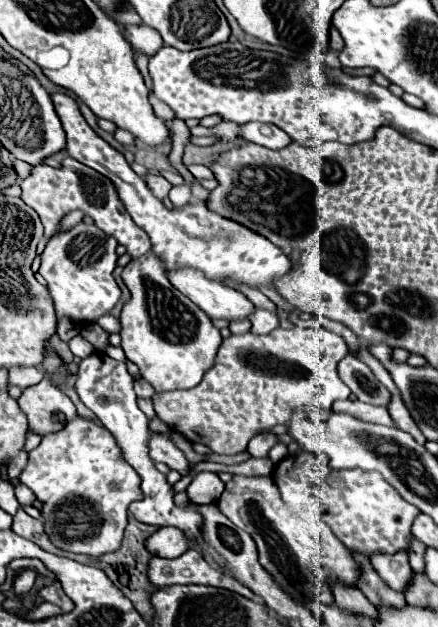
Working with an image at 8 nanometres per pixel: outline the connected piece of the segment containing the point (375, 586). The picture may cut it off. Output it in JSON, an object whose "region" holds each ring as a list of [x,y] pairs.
{"region":[[[357,554],[357,562],[361,564],[361,578],[357,582],[357,588],[367,596],[367,600],[381,608],[381,606],[389,606],[389,608],[403,608],[407,602],[405,602],[405,596],[401,592],[395,592],[391,590],[379,576],[377,572],[373,570],[373,566],[369,564],[369,558],[367,556],[361,556]]]}

